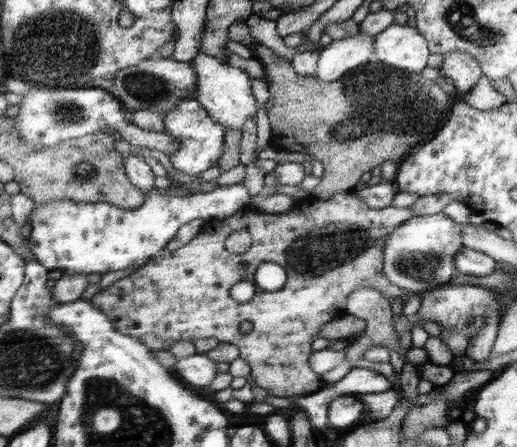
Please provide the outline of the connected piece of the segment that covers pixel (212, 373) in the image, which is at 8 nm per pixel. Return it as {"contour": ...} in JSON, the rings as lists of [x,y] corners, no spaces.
{"contour":[[[196,353],[192,356],[177,359],[175,374],[191,386],[209,387],[215,376],[218,376],[217,364],[211,357]]]}

